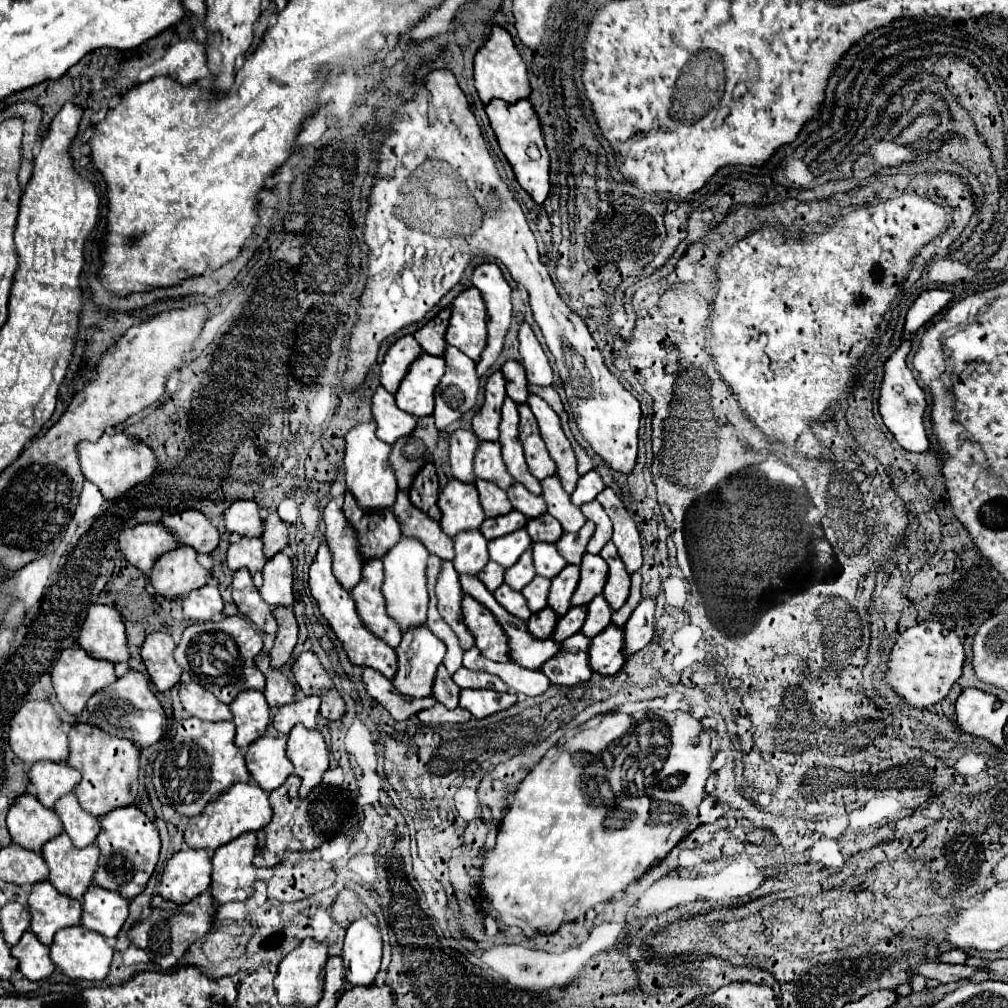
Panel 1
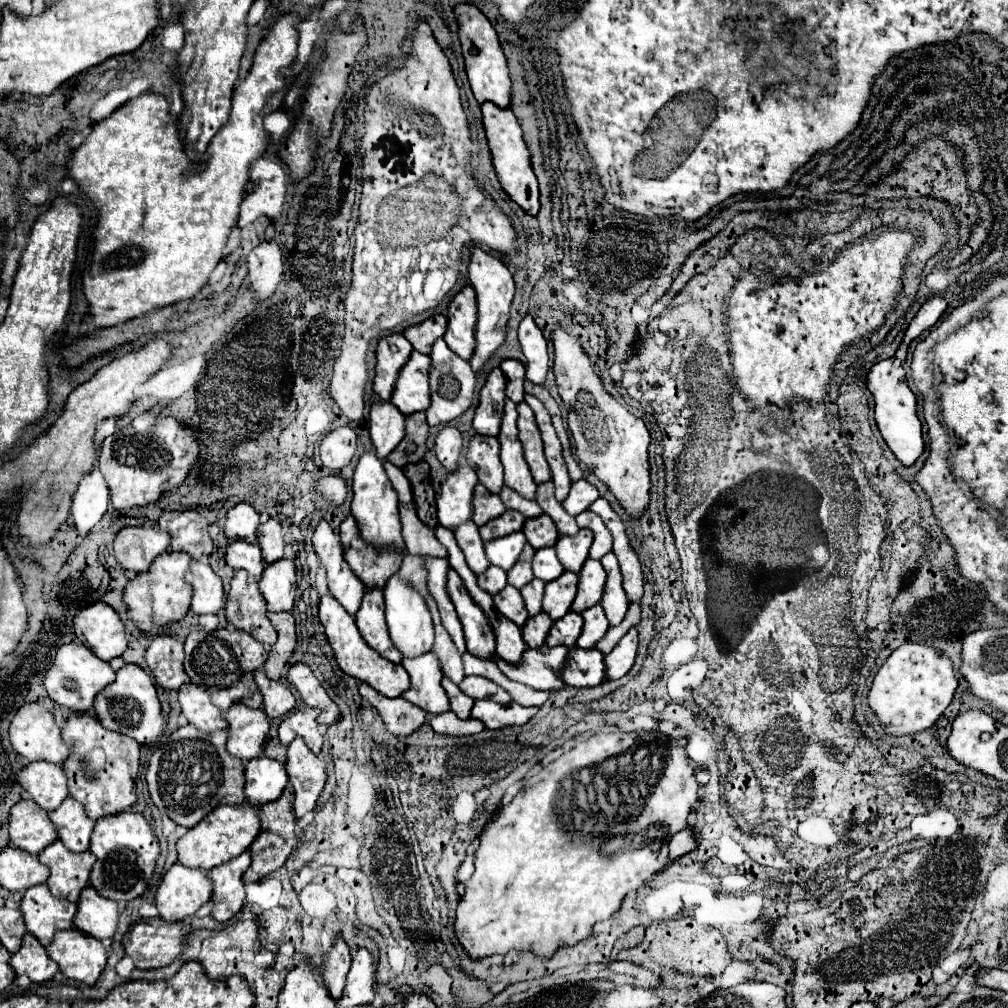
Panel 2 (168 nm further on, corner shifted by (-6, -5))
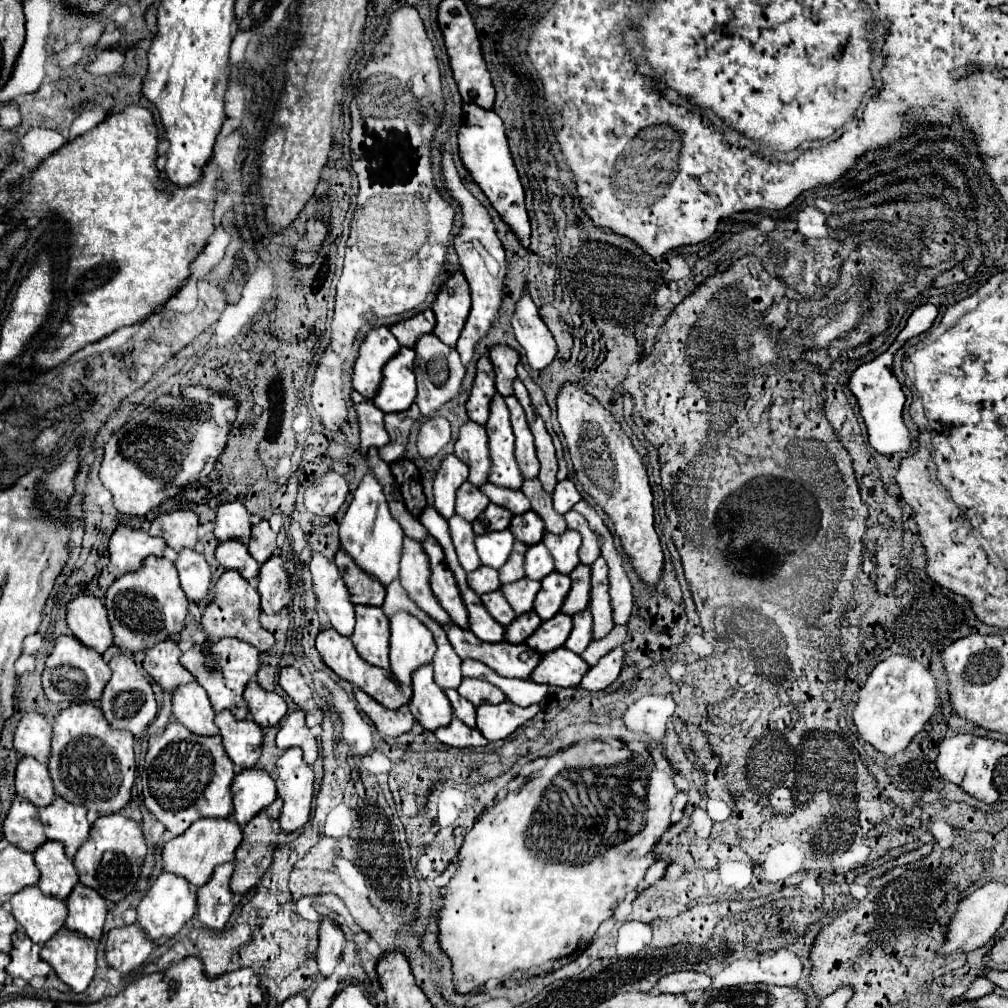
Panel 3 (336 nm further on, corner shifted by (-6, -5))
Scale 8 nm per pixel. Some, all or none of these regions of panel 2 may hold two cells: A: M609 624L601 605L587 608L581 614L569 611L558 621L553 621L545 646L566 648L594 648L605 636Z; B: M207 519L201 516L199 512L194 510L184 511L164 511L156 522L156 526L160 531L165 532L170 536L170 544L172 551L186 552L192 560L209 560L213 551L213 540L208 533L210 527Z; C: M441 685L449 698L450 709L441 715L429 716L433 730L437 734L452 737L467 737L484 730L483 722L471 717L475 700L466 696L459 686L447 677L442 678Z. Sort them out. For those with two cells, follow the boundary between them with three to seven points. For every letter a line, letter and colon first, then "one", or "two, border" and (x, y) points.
A: two, border (581, 614), (582, 625), (575, 641), (576, 646)
B: one
C: two, border (450, 708), (458, 717), (463, 719), (472, 717)

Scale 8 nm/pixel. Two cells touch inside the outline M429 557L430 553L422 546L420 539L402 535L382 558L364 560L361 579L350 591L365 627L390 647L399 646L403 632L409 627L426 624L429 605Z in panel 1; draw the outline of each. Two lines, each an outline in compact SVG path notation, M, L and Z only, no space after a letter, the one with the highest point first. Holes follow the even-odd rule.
M402 535L399 541L382 557L384 580L382 585L387 612L400 623L401 631L409 627L426 624L429 605L428 595L428 559L429 551L416 537Z
M382 558L364 560L361 579L350 592L365 627L390 647L397 648L402 641L403 631L400 623L387 612L382 592L383 580Z

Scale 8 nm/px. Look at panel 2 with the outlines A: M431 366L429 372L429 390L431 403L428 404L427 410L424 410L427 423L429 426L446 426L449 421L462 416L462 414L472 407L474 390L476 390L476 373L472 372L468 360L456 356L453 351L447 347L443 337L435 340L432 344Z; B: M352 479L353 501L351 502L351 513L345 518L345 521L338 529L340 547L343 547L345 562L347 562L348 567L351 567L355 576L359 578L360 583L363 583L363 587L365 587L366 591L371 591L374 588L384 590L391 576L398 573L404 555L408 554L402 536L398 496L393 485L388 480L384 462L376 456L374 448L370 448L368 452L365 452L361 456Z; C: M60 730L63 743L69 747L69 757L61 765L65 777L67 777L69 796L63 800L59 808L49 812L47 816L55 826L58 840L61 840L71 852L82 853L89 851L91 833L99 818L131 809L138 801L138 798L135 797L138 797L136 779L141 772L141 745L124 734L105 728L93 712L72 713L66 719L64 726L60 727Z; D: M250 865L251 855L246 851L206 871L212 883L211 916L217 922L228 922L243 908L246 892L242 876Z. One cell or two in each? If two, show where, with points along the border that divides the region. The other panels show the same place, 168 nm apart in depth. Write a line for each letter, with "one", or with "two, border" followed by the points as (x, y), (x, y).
A: one
B: two, border (350, 514), (356, 523), (358, 535), (364, 543), (378, 550), (394, 549), (404, 554)
C: two, border (69, 797), (76, 799), (82, 805), (84, 812), (95, 821)
D: one

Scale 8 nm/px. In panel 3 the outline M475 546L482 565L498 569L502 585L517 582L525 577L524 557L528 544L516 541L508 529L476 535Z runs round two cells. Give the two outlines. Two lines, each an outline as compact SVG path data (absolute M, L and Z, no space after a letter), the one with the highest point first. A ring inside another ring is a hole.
M508 529L476 535L476 552L479 559L481 559L482 565L500 569L501 565L509 559L515 541L515 536Z
M515 541L509 559L505 564L501 565L500 569L498 569L499 581L501 581L502 585L517 582L518 580L521 580L521 578L525 577L524 557L527 550L528 544Z

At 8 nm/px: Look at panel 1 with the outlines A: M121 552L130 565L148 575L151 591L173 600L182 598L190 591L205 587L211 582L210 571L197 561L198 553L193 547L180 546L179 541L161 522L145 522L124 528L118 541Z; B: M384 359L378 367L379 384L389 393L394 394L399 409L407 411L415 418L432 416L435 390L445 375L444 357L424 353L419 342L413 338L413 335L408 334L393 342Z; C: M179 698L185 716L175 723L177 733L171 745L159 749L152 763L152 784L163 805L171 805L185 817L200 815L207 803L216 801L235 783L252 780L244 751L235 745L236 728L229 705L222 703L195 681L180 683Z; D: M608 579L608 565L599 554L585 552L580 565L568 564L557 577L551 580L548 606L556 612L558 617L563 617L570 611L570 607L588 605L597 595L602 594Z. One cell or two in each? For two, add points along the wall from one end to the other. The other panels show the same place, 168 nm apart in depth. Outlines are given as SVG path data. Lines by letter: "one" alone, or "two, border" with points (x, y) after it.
A: two, border (179, 546), (165, 552), (154, 563), (148, 574)
B: two, border (424, 353), (408, 367), (394, 393)
C: two, border (187, 716), (197, 716), (209, 721), (231, 721)
D: two, border (580, 565), (578, 583), (571, 597), (572, 605)

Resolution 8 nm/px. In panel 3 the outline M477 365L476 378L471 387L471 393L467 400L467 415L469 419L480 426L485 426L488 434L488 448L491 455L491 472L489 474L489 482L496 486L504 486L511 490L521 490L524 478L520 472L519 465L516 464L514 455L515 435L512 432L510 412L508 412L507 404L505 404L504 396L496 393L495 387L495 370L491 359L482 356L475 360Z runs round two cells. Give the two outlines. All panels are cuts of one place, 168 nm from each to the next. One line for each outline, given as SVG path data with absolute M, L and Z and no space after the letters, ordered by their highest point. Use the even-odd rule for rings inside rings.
M487 356L478 358L475 363L477 373L466 403L467 415L471 421L485 426L490 415L491 401L496 395L496 374L491 359Z
M499 393L491 401L490 415L485 424L491 455L489 482L511 490L521 490L524 478L514 455L515 435L512 432L510 412L504 396Z

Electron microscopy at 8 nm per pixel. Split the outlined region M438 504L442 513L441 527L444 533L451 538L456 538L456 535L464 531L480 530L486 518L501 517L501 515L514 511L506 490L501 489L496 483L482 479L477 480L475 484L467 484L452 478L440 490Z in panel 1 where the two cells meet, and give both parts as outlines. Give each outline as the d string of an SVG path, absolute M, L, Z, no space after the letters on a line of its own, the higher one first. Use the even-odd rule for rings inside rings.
M452 478L440 490L438 504L442 513L440 524L448 537L456 538L464 531L480 530L485 522L486 516L474 484Z
M479 479L474 485L486 518L501 517L501 515L514 511L506 490L501 489L496 483Z

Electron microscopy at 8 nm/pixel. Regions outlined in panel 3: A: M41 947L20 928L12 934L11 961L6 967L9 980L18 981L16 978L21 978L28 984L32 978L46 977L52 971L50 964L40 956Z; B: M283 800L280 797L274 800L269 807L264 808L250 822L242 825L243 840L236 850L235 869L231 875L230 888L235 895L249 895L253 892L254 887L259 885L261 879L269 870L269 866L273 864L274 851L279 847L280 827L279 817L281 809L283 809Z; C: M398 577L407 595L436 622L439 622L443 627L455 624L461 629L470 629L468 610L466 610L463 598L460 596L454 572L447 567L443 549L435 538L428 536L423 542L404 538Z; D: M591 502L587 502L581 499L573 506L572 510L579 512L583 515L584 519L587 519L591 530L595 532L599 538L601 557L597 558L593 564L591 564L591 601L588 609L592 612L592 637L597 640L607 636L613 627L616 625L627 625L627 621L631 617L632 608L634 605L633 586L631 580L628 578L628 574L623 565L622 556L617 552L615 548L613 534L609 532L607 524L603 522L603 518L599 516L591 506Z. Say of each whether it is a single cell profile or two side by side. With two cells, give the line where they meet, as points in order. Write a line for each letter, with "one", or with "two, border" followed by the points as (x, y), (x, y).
A: one
B: one
C: two, border (422, 542), (422, 548), (430, 564), (431, 592), (438, 601), (438, 604), (454, 623)
D: two, border (601, 557), (608, 567), (611, 617), (615, 625)

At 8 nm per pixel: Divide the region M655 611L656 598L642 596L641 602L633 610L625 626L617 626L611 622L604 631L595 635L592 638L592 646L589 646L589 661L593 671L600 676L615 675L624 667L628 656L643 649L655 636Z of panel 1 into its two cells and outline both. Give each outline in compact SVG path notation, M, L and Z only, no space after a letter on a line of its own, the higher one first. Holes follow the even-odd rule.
M642 596L624 626L626 656L643 649L655 636L655 611L656 598Z
M611 622L604 631L592 638L592 646L589 646L589 661L593 671L600 676L618 673L628 659L624 649L624 626Z

